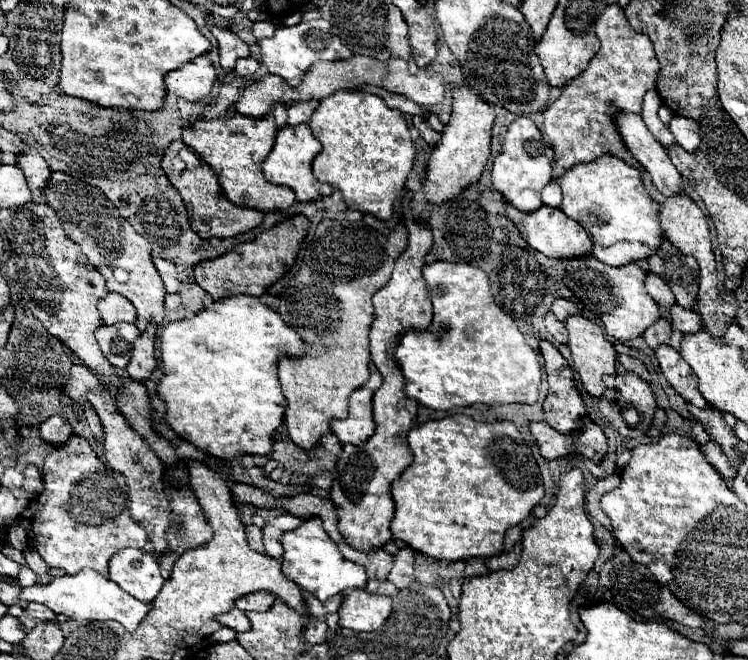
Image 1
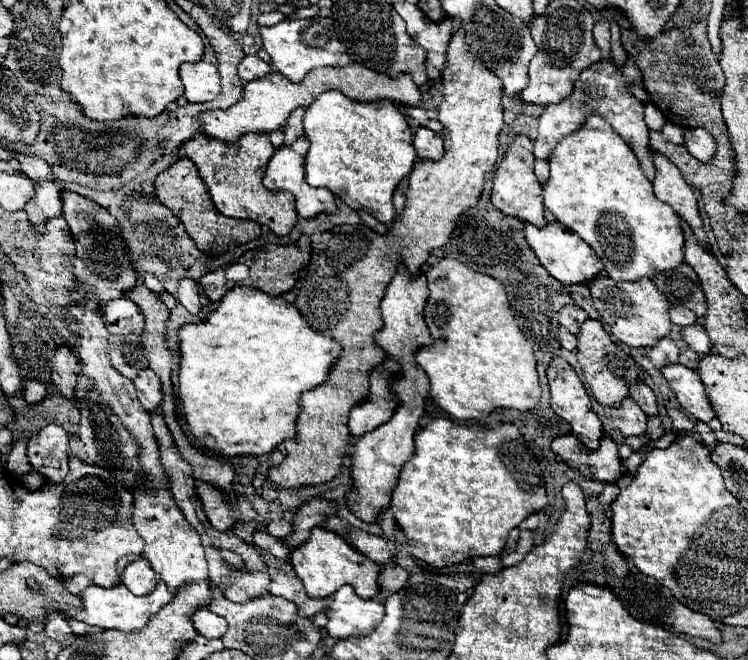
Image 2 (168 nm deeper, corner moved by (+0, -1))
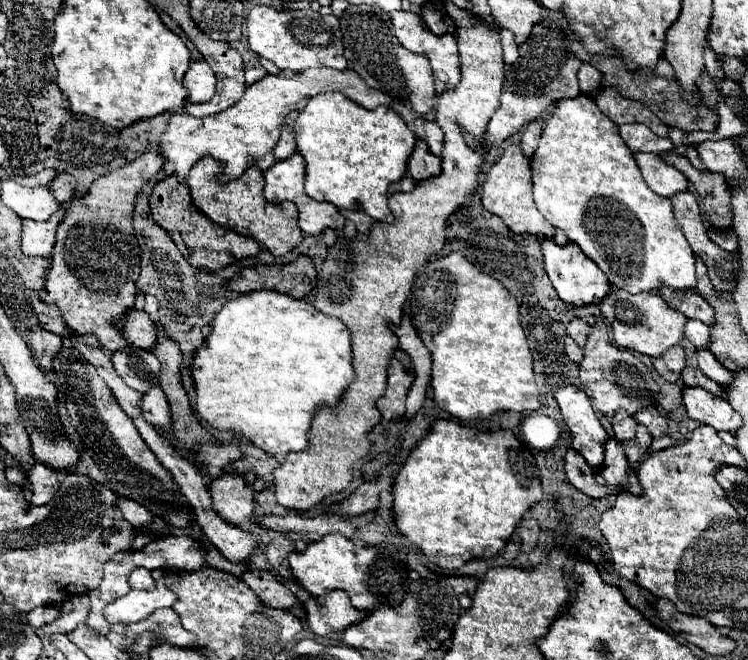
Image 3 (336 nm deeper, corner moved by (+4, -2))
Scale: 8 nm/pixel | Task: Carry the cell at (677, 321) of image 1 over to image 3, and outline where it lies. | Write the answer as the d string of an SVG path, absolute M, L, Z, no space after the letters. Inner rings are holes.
M696 349L696 361L698 361L698 367L702 369L702 373L708 375L710 379L714 379L718 385L724 387L724 385L728 385L732 381L730 371L726 371L726 367L722 367L718 363L718 359L708 349L702 349L702 351Z

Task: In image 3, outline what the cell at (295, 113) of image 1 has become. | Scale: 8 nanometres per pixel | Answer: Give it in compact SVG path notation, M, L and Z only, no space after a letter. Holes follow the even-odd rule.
M290 113L288 119L286 119L286 125L284 125L282 135L280 135L280 141L274 147L276 159L286 159L296 151L296 139L294 139L294 131L292 131L292 125L294 125L296 117L298 117L298 113Z

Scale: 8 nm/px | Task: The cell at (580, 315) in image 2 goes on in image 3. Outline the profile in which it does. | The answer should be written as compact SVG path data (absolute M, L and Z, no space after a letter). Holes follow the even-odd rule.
M572 319L568 323L568 335L582 347L586 343L586 337L590 333L590 325L584 319Z

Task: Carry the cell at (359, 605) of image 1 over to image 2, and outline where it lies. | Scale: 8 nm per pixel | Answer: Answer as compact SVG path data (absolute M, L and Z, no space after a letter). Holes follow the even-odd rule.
M342 586L336 594L328 598L328 624L326 632L332 638L364 636L374 630L376 622L382 620L384 606L376 600L362 600L354 594L352 586Z

